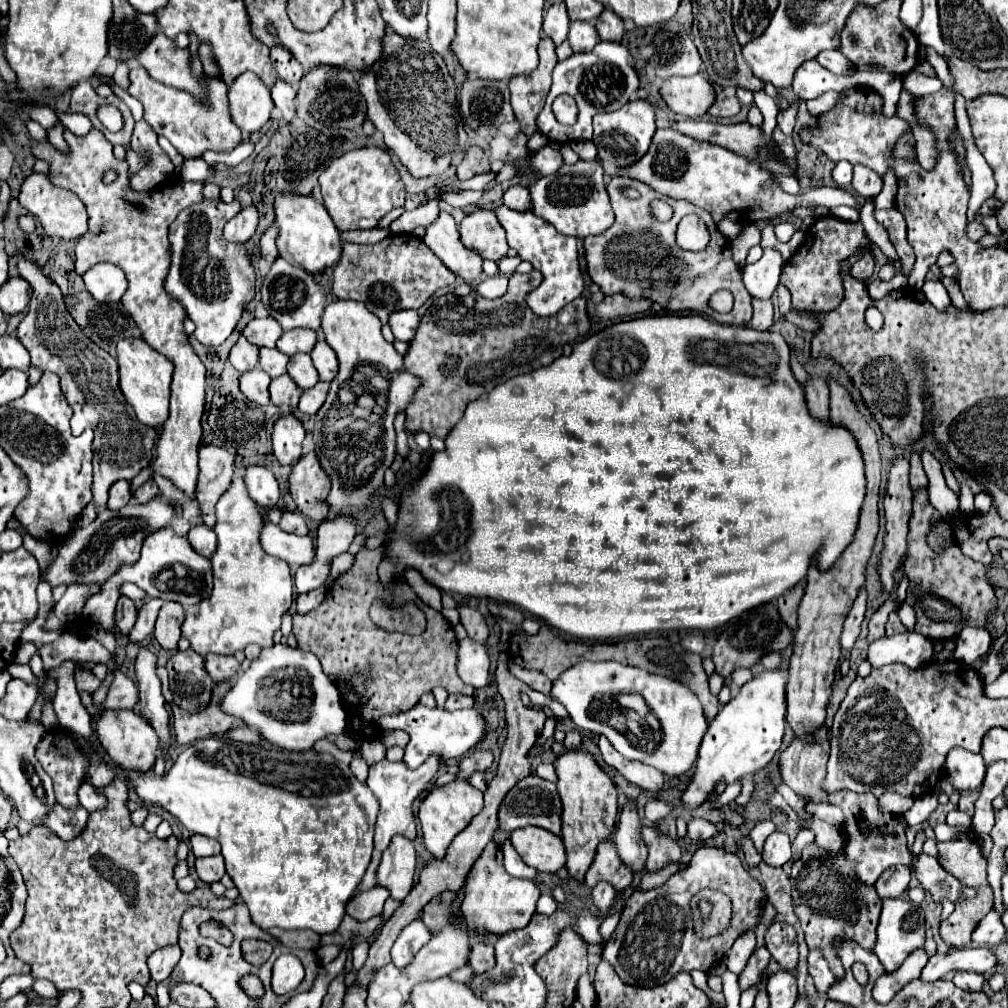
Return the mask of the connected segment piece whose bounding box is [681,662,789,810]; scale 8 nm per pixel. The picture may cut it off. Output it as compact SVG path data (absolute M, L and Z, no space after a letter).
M787 662L777 670L767 670L747 682L735 698L731 698L719 714L709 722L709 728L703 736L697 768L689 780L681 802L687 810L703 806L709 796L715 792L717 784L729 784L741 780L747 774L753 774L765 768L783 740L785 728L785 682L787 682Z

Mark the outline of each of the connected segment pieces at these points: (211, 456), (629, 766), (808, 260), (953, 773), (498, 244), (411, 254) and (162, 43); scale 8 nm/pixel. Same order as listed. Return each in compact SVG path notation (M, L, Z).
M205 444L199 448L199 480L197 480L197 500L201 504L205 526L215 524L215 504L227 492L233 480L235 456L225 448Z
M605 736L599 738L597 746L603 754L603 760L609 766L613 766L617 772L621 772L629 782L633 782L633 784L637 784L637 786L641 786L643 790L649 790L649 792L659 792L663 788L665 776L659 770L655 770L653 766L621 758L621 754L611 746L611 742Z
M833 216L817 218L817 222L809 228L805 246L793 254L793 258L783 266L781 284L787 286L791 292L791 304L795 310L835 310L841 303L844 295L842 279L840 277L841 262L855 254L859 246L865 246L863 258L857 262L857 278L867 278L873 272L873 254L869 250L867 236L863 232L861 222L843 222Z
M953 748L947 754L945 776L957 790L977 790L985 780L987 764L981 754L969 754L967 750Z
M475 210L459 224L461 242L481 258L501 260L507 254L507 234L493 210Z
M391 234L373 246L343 244L341 258L335 266L333 294L341 300L359 300L385 324L393 310L419 308L429 296L443 286L449 286L457 276L429 252L425 242L413 234Z
M161 30L143 46L143 50L137 54L137 60L151 78L177 88L187 88L191 94L197 92L197 96L205 96L203 76L191 76L189 50L179 48Z

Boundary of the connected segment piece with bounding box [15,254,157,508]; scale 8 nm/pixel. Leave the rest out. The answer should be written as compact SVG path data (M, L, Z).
M15 254L17 260L17 268L19 274L29 280L29 284L33 286L33 296L31 302L27 306L27 314L21 320L19 328L17 328L17 338L21 340L21 344L29 350L31 354L31 368L39 368L41 372L55 372L61 378L61 388L73 408L73 418L71 418L71 430L73 436L79 436L83 430L91 428L95 432L95 440L93 440L93 502L99 508L107 508L107 490L115 480L121 478L133 478L135 474L139 474L141 468L149 466L151 458L153 458L153 444L157 438L157 432L149 426L143 426L135 412L127 406L121 390L119 390L119 376L117 376L117 362L113 356L109 356L105 350L101 350L95 342L91 342L83 330L77 326L77 322L71 318L71 314L65 308L63 302L63 294L59 290L59 286L47 278L41 270L41 266L35 260L25 258L23 254Z

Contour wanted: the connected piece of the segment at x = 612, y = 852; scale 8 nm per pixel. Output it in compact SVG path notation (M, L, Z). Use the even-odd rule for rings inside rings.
M601 842L597 856L591 864L591 868L585 874L585 884L587 888L597 886L599 882L609 882L617 892L623 892L633 880L633 874L621 866L621 860L617 858L617 850L613 842Z

